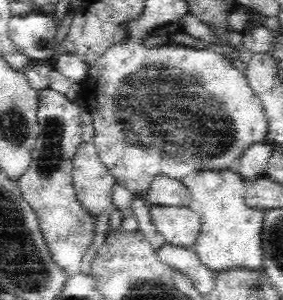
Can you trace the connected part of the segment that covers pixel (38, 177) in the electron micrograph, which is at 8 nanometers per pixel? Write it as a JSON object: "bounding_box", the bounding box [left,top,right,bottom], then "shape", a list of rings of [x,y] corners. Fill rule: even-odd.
{"bounding_box":[20,87,96,275],"shape":[[[46,87],[38,89],[38,139],[32,151],[32,165],[28,173],[20,177],[20,191],[24,199],[32,205],[40,219],[40,229],[46,237],[46,243],[52,251],[56,263],[72,275],[82,273],[82,257],[88,253],[94,241],[94,227],[96,219],[90,219],[76,201],[76,193],[72,189],[74,181],[74,161],[76,153],[80,151],[82,141],[82,121],[80,113],[84,109],[82,101],[70,101],[66,95]]]}

